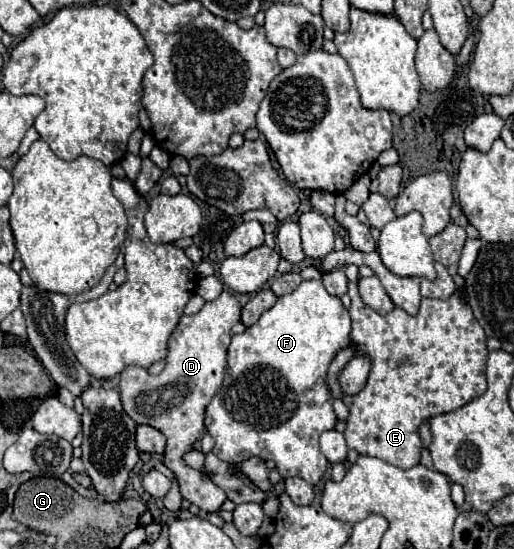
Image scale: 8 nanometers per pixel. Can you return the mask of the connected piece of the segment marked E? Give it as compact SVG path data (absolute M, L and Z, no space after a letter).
M349 281L349 297L351 297L349 315L351 315L351 323L353 323L351 339L359 351L363 351L371 357L371 373L367 379L367 387L361 393L347 397L339 389L337 373L351 359L353 351L342 349L329 365L327 385L331 389L331 395L341 399L349 409L347 429L345 429L347 445L351 449L355 449L359 455L379 457L385 463L391 463L391 465L401 467L401 469L409 469L409 467L417 465L419 457L421 457L421 439L419 439L417 427L427 417L459 409L465 403L469 403L471 399L475 399L487 391L485 361L487 361L489 351L485 347L485 331L477 323L477 319L471 315L471 307L465 305L457 293L445 301L423 299L417 315L409 315L399 307L395 307L391 313L385 313L385 315L373 311L371 307L367 307L361 301L355 281Z

